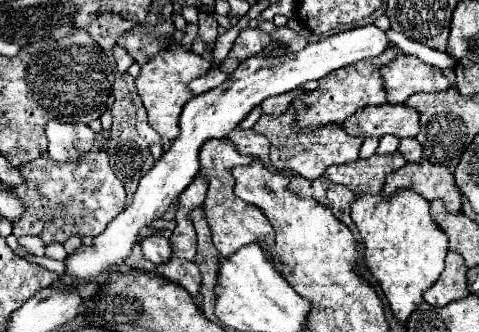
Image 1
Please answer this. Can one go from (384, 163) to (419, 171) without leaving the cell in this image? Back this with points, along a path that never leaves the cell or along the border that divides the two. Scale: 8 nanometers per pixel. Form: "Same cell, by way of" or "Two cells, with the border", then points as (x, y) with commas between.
Two cells, with the border (381, 193), (387, 175), (399, 170), (407, 162)

